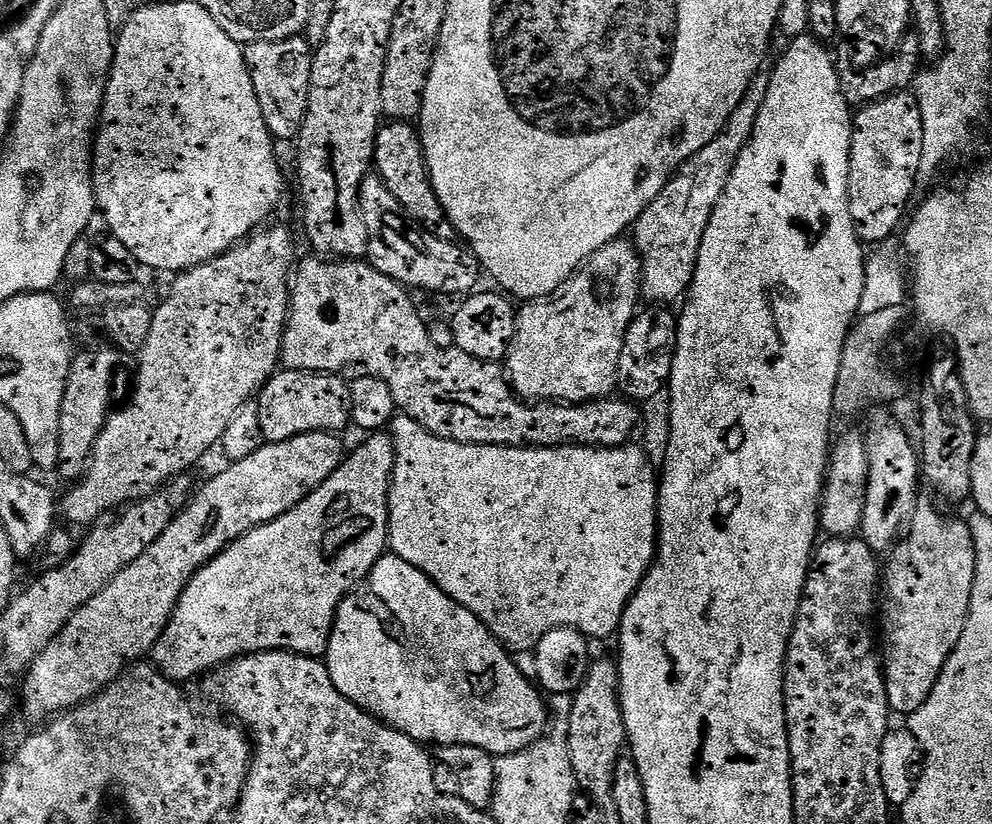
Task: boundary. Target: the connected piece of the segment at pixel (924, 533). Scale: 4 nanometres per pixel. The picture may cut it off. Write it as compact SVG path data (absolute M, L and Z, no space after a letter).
M924 502L907 525L906 535L891 549L888 558L888 568L886 564L882 572L882 667L889 709L893 713L901 712L901 717L907 718L930 698L930 690L934 690L954 646L958 646L958 638L962 638L974 590L976 547L972 532L963 519L951 520Z

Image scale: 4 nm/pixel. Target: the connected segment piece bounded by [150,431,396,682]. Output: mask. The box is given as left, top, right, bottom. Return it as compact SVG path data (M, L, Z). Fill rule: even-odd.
M387 431L373 432L363 437L364 444L360 444L356 449L349 451L345 455L343 462L314 490L303 500L294 506L286 514L250 530L242 538L238 538L234 543L223 548L215 558L203 568L199 568L192 575L192 581L186 585L183 594L180 595L180 601L176 603L176 608L172 611L172 616L168 619L168 624L160 635L160 641L152 647L150 660L155 667L160 669L163 676L177 682L185 682L191 676L200 676L203 672L211 673L213 670L219 670L226 664L231 664L239 656L249 656L255 652L297 652L300 656L323 657L328 650L330 634L332 633L332 623L336 617L336 611L341 602L346 599L352 589L357 588L360 583L367 578L370 570L386 554L388 548L388 523L390 522L390 506L388 505L388 495L392 485L392 475L394 474L394 442Z

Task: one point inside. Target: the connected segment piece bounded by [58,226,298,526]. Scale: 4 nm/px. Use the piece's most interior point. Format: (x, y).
(215, 341)

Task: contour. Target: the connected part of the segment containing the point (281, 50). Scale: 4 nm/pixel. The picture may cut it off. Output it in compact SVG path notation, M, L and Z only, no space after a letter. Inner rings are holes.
M300 36L289 40L263 40L244 48L244 61L250 82L254 82L254 94L258 94L258 106L262 106L262 118L266 118L268 133L277 141L295 141L302 130L308 109L313 55L313 45Z

